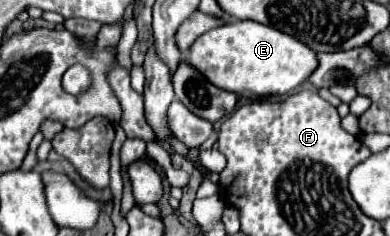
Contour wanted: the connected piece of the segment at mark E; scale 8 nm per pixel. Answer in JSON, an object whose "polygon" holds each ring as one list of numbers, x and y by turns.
{"polygon":[[231,21,207,31,189,47,183,59,209,83,241,97,285,95,317,69,317,55,307,45,257,21]]}

